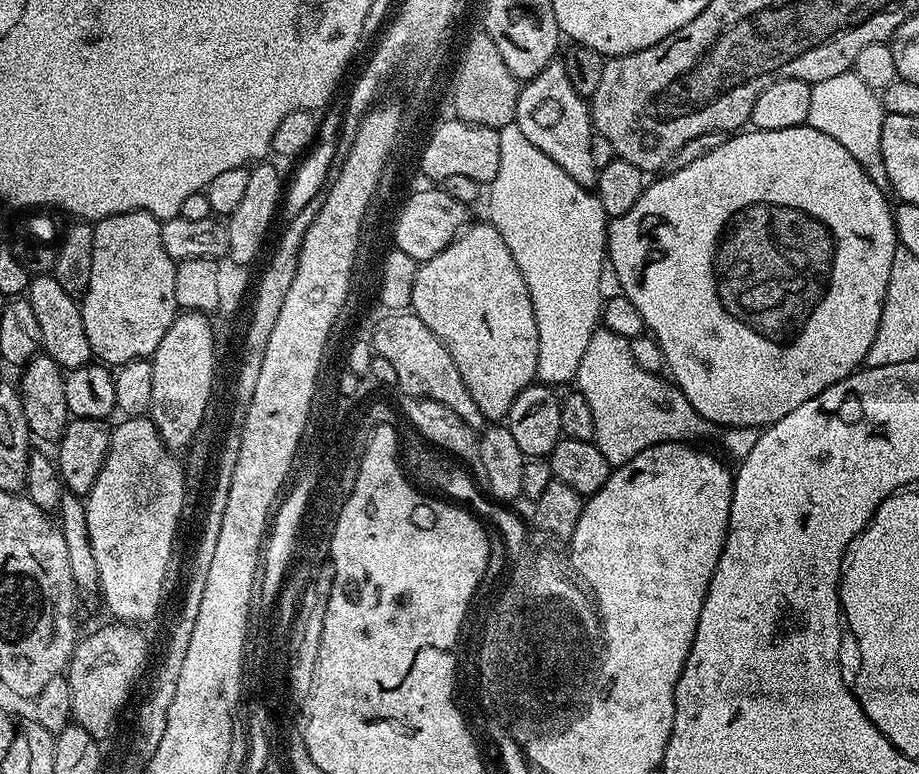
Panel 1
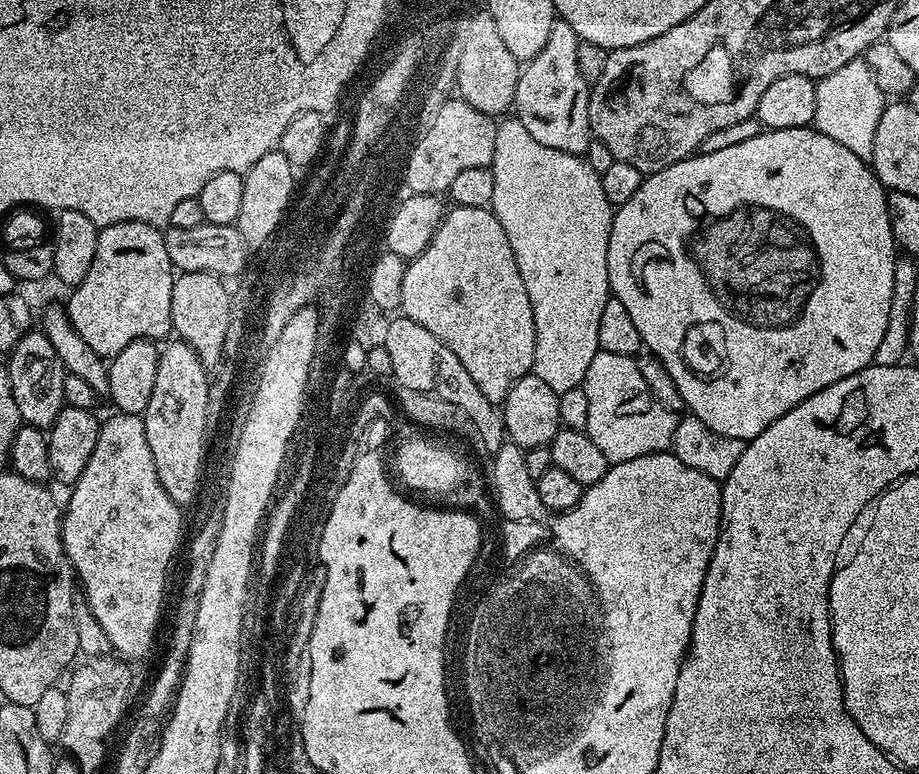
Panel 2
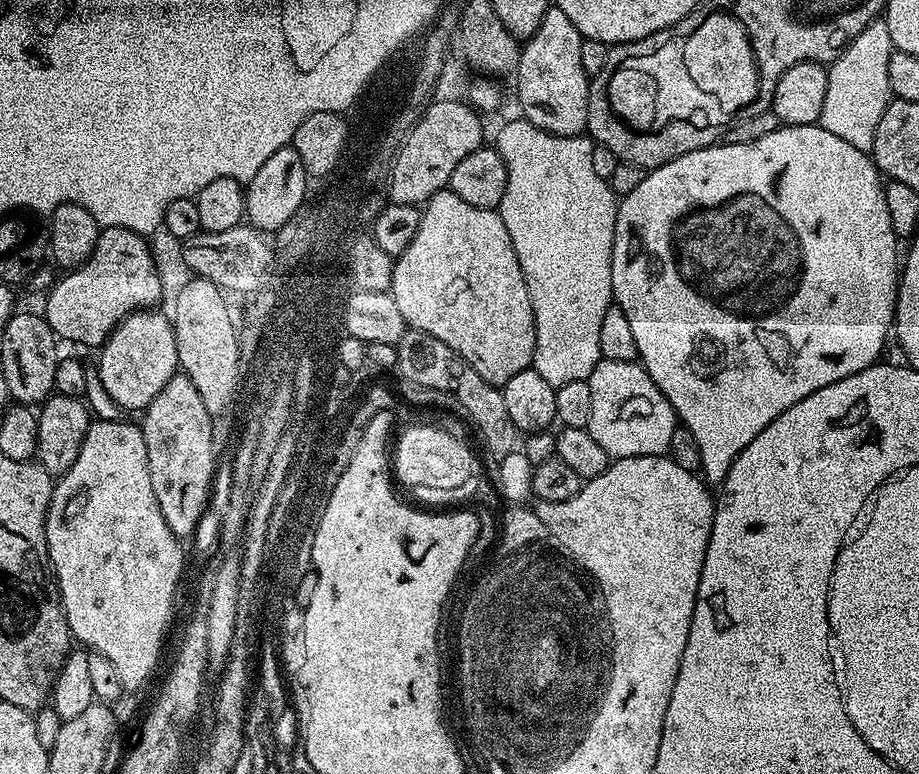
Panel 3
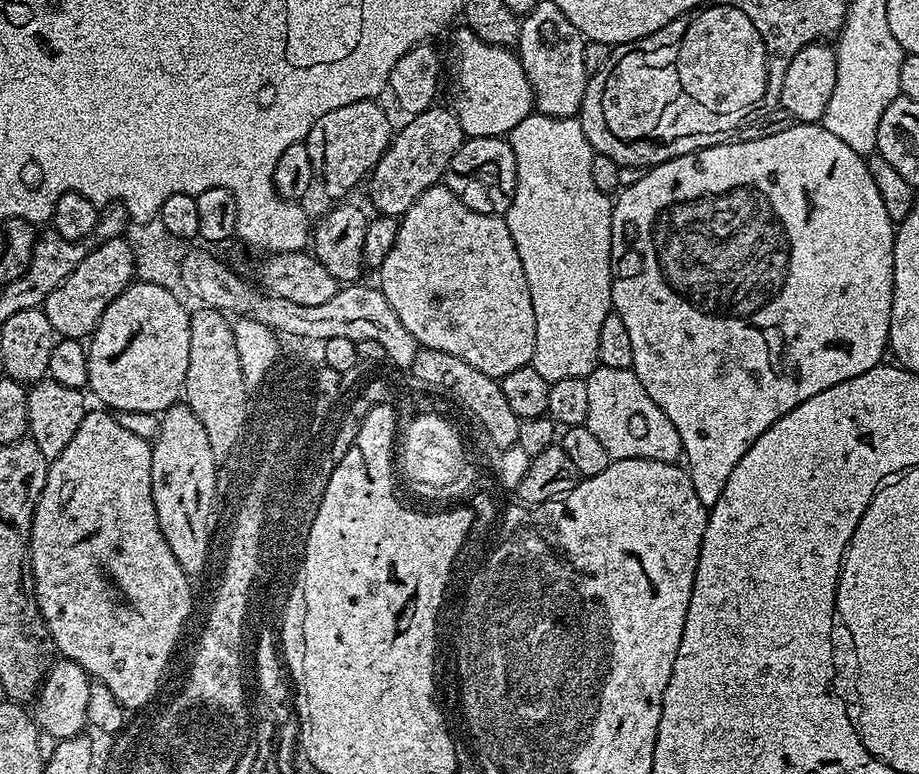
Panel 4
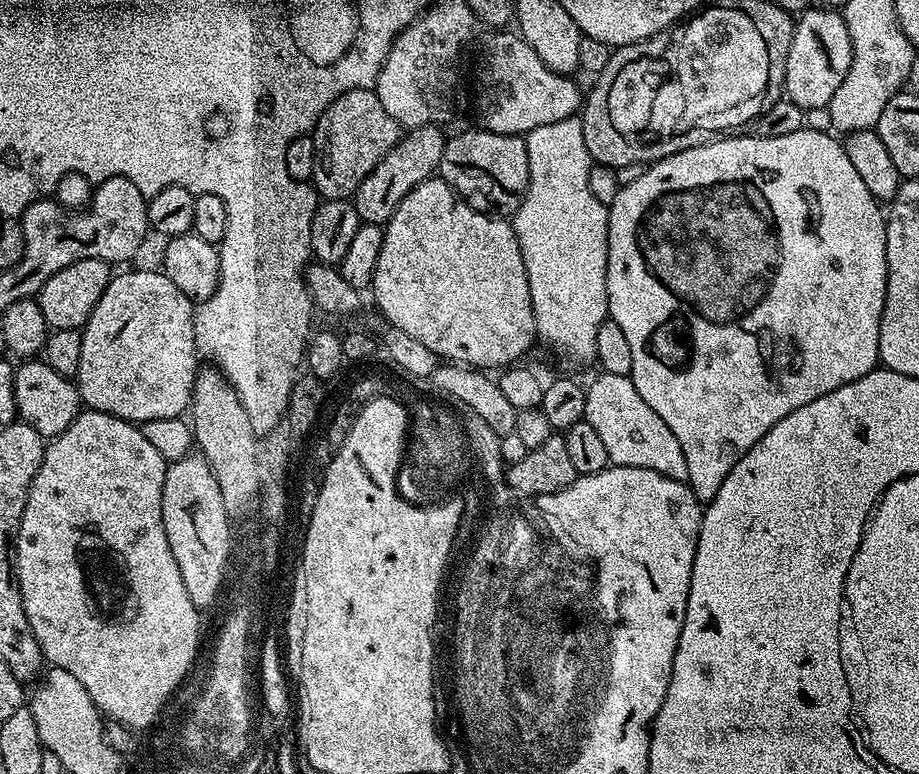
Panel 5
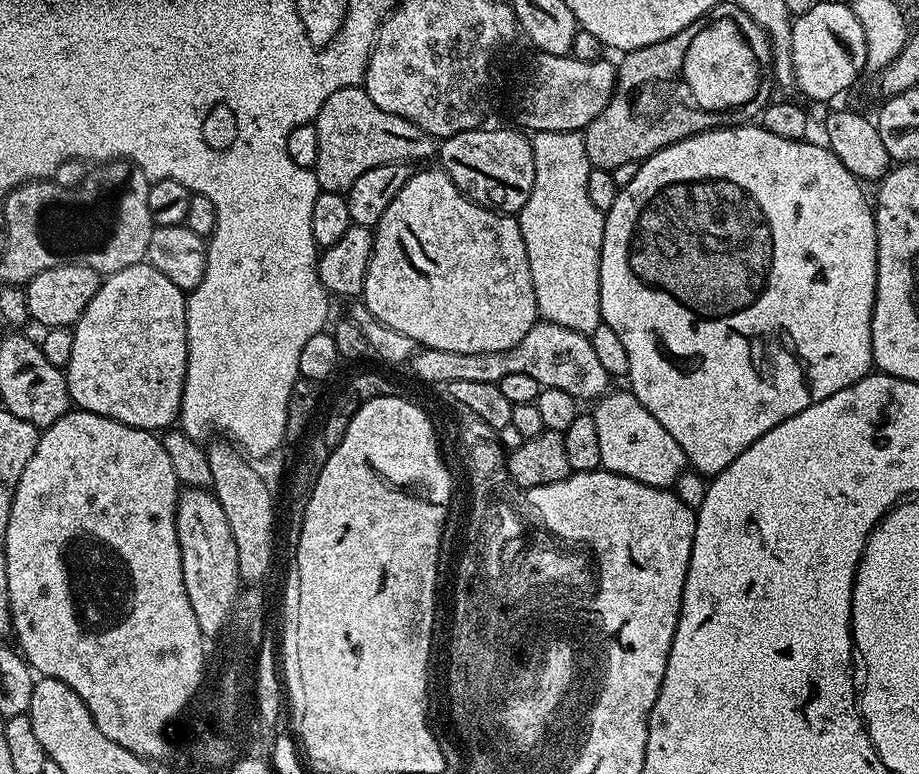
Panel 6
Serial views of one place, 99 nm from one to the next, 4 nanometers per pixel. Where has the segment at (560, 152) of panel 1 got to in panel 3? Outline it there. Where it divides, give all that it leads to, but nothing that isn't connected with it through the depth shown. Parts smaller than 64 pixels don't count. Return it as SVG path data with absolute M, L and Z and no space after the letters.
M549 6L538 30L523 41L514 79L523 119L555 136L579 136L587 129L590 78L582 70L582 37L562 10Z

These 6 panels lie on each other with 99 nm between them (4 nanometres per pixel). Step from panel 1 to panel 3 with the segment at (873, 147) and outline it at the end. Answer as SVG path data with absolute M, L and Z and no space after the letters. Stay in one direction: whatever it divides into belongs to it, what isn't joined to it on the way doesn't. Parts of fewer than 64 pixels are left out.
M882 18L870 22L862 34L853 38L840 56L828 68L826 82L826 102L822 102L819 125L842 142L850 142L854 150L871 153L874 134L878 134L878 122L893 99L890 90L890 54L894 51L888 33L888 23Z

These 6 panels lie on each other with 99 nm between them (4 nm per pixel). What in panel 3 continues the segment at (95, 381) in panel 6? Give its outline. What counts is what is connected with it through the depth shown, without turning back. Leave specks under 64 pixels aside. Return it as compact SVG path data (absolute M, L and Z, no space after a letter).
M160 310L129 313L113 328L98 352L102 386L106 388L110 398L128 414L136 411L139 413L150 402L154 402L154 398L158 398L158 393L162 391L162 386L166 386L166 382L170 382L170 378L177 375L180 367L171 319L165 313L163 316L156 311Z

